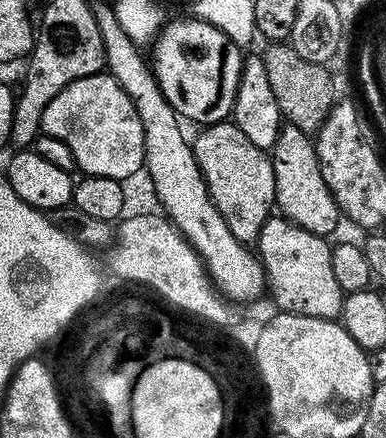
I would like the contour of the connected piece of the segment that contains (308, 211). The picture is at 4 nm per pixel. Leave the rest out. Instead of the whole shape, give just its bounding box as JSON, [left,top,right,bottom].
[270,125,342,238]

